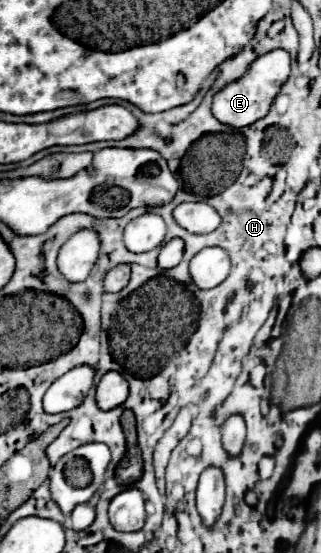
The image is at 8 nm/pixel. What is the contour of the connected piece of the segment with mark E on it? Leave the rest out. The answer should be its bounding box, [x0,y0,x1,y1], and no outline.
[212,49,290,127]

